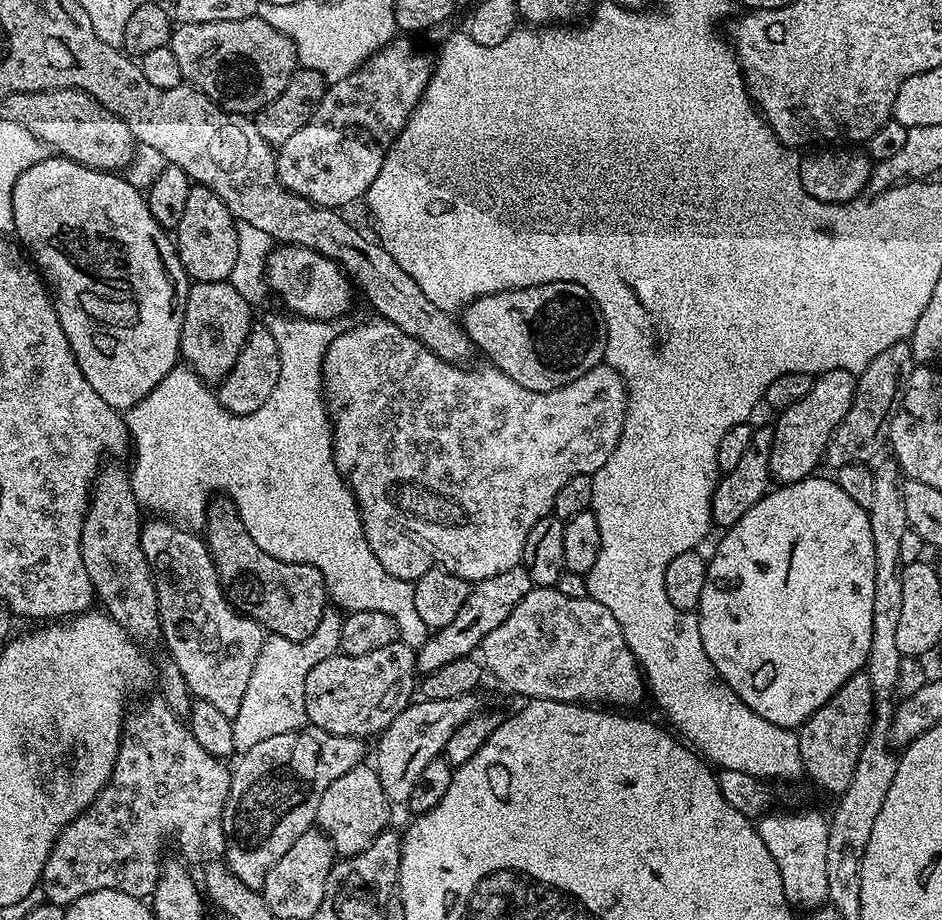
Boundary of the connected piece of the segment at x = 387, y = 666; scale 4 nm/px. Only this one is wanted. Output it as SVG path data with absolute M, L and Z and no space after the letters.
M398 639L390 646L382 646L382 650L373 650L371 654L358 654L357 656L345 656L337 654L326 658L314 666L306 675L305 684L305 714L307 723L313 728L321 728L330 734L338 734L339 736L358 736L361 738L379 737L381 732L386 730L386 726L390 726L390 722L394 722L394 718L398 718L398 714L402 714L402 710L406 710L408 704L413 703L414 697L418 692L418 669L416 667L416 649L411 648L409 644L405 644L403 640Z

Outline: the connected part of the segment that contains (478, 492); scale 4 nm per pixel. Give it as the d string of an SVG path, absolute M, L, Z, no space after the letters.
M371 318L365 324L356 324L353 328L341 331L330 342L324 359L324 398L326 411L332 422L332 453L338 470L344 475L352 493L356 495L356 504L360 507L362 526L366 534L366 542L370 542L370 550L374 550L374 558L386 566L386 570L394 578L414 582L426 570L446 568L469 582L479 582L486 578L494 578L494 574L502 574L506 570L517 567L524 559L524 547L530 530L534 530L534 522L552 515L554 498L558 498L558 490L570 482L575 476L592 476L614 454L614 446L618 446L618 438L622 434L624 419L628 413L628 392L621 378L607 363L601 362L594 370L586 370L582 378L574 378L566 386L549 392L526 390L526 386L518 386L514 378L507 376L495 366L488 368L472 368L473 366L457 366L438 358L422 342L418 342L394 326L394 322Z

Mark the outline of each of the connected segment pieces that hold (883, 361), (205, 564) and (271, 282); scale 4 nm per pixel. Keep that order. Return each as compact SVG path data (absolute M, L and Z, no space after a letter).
M903 339L894 342L894 346L886 346L886 350L882 350L882 354L878 354L878 358L874 358L874 362L870 362L870 366L866 366L866 370L856 376L856 393L850 402L850 410L846 410L846 418L838 422L824 451L823 463L829 464L829 469L835 470L851 464L868 464L881 455L879 452L883 448L885 451L890 422L900 409L904 391L910 382L910 374L917 366L918 361L912 357L911 343Z
M167 518L148 519L143 521L140 529L140 541L158 594L162 642L168 646L171 661L176 663L178 670L182 670L182 678L186 678L186 686L192 691L193 697L210 702L219 712L226 714L226 718L234 720L241 709L251 672L266 637L264 627L248 616L243 616L224 596L218 570L208 553L203 535Z
M293 244L273 247L267 260L266 269L267 287L271 295L276 295L285 304L289 313L305 316L307 320L339 321L339 316L344 316L352 308L352 292L354 284L347 272L335 264L330 258L318 254L309 248L299 248Z

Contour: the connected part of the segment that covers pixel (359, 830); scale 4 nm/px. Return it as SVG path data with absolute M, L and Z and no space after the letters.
M362 763L354 766L354 770L346 770L342 778L334 778L334 782L326 786L322 802L318 802L316 824L319 831L332 839L337 857L350 857L365 851L389 827L388 808L390 801L386 798L386 790L382 790L382 782L378 782L375 767Z

